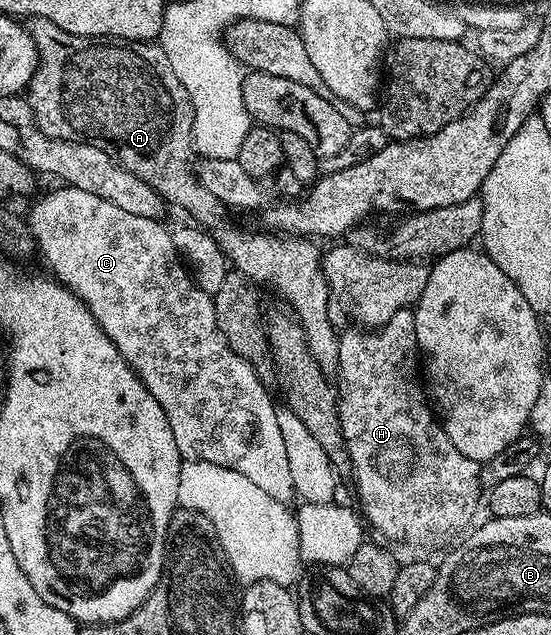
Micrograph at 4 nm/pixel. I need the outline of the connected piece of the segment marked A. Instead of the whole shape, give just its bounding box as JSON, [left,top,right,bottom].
[26,17,341,375]

